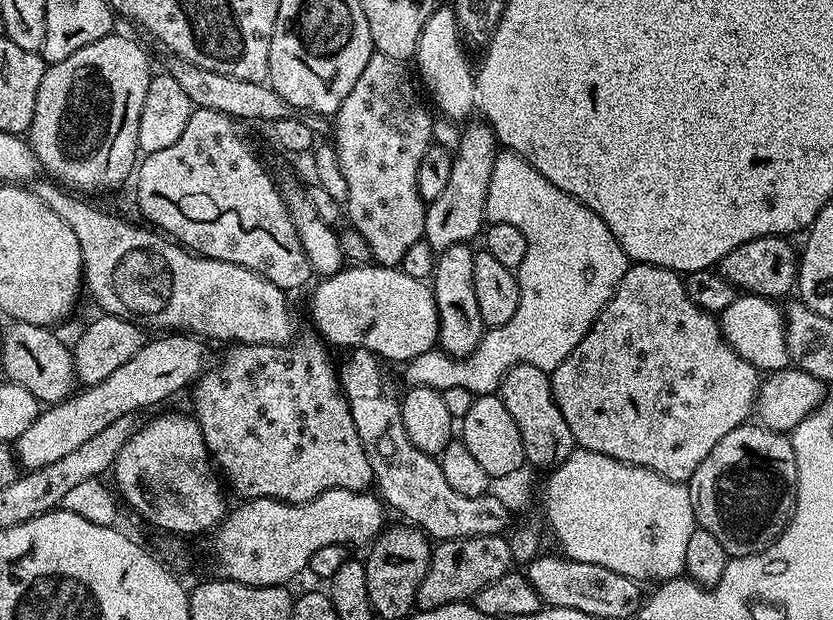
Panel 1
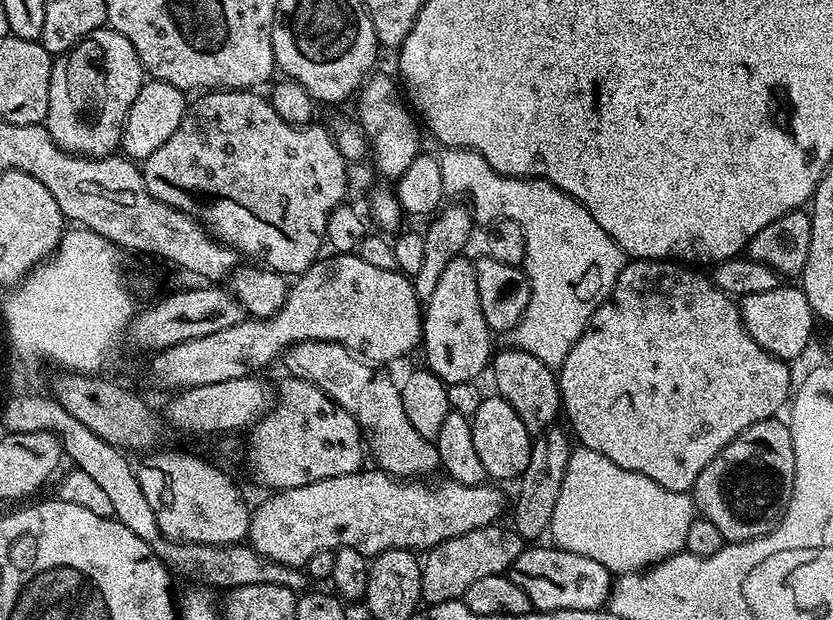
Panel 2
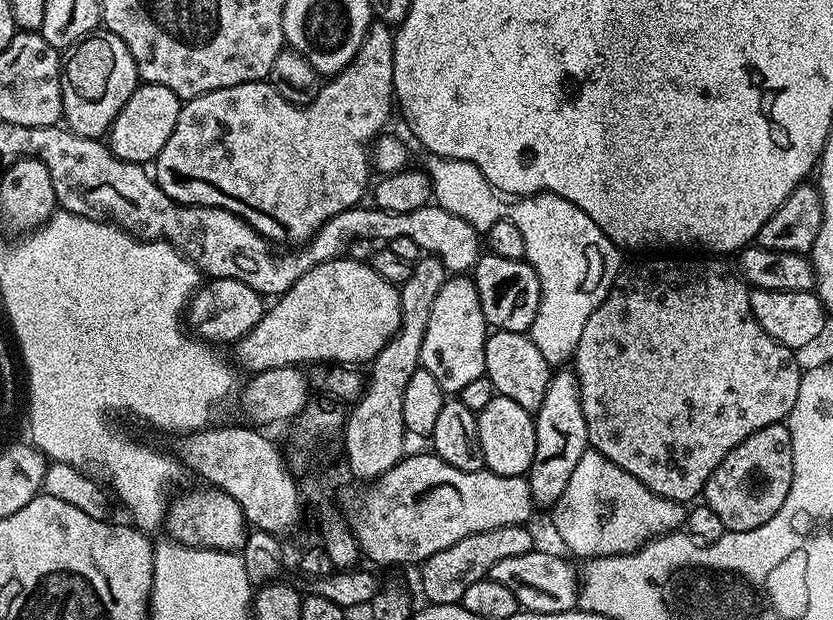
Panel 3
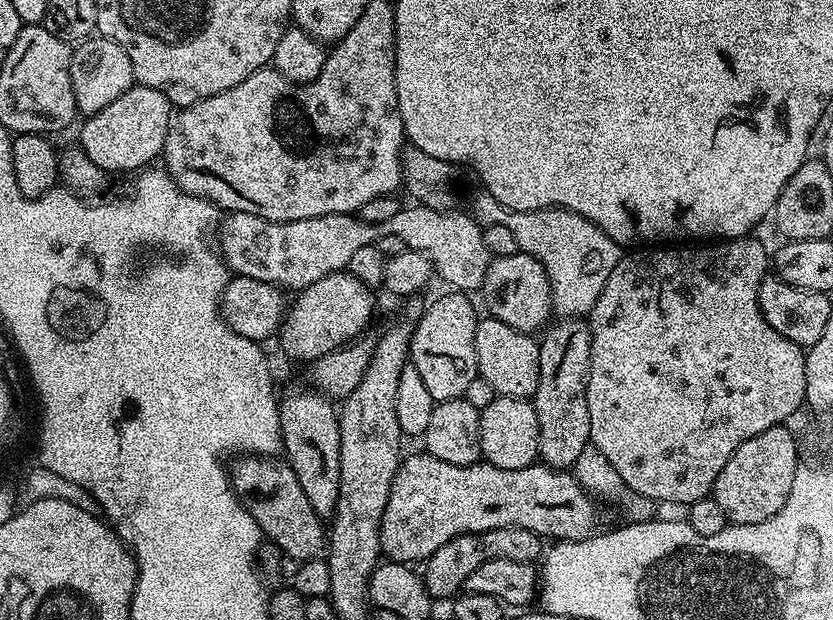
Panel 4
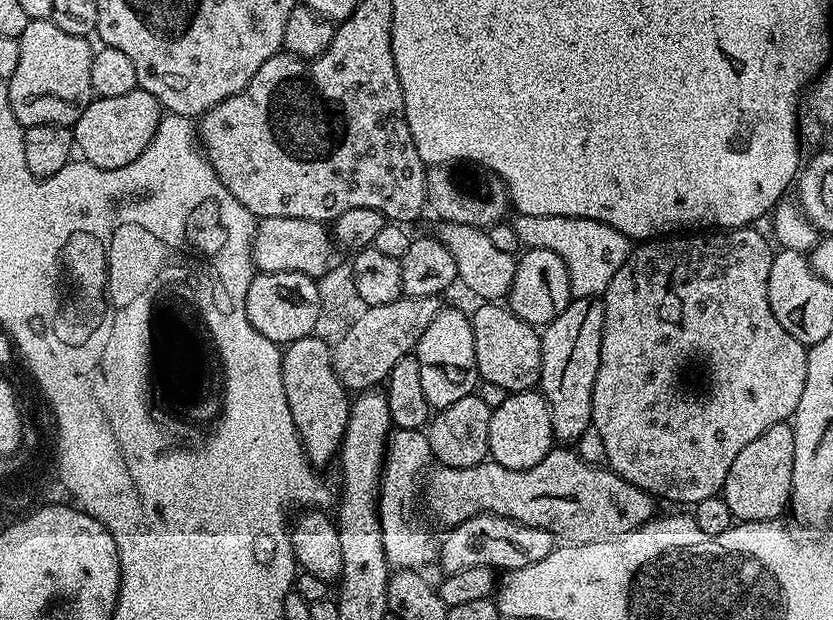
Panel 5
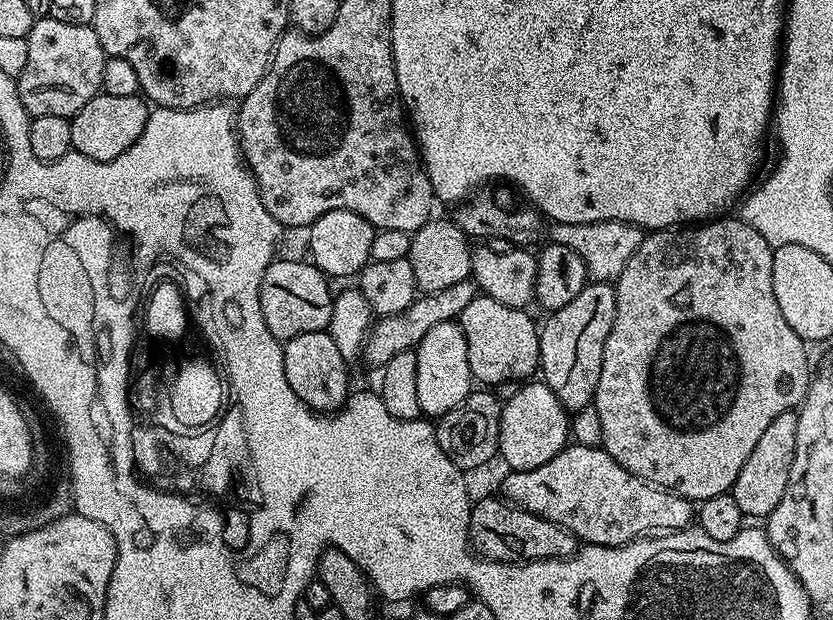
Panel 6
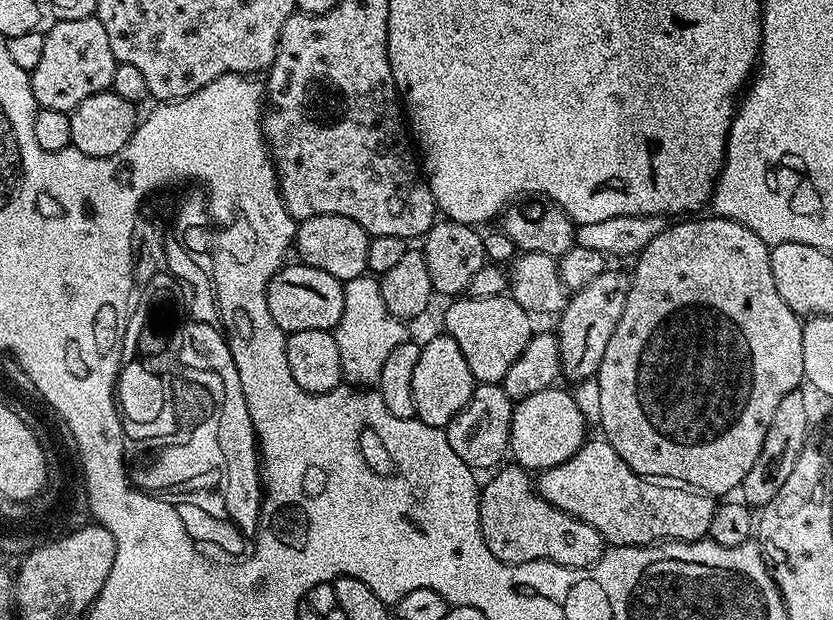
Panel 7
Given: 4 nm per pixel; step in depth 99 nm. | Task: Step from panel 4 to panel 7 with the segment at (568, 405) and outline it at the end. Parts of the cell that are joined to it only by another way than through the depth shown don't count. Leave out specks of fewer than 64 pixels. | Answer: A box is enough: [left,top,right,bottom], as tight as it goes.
[554,267,632,381]

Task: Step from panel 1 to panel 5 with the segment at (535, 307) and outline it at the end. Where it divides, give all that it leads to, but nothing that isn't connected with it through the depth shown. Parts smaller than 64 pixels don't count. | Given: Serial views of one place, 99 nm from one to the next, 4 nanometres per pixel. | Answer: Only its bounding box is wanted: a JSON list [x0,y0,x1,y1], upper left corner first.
[511,215,630,297]

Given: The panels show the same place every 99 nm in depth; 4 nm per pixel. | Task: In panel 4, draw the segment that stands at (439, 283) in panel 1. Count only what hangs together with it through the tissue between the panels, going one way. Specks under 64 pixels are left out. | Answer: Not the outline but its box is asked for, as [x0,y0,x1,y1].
[410,290,478,402]

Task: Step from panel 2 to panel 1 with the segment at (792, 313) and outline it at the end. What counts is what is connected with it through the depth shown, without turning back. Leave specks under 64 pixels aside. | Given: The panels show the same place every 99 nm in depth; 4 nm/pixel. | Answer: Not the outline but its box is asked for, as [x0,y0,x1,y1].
[718,294,790,374]

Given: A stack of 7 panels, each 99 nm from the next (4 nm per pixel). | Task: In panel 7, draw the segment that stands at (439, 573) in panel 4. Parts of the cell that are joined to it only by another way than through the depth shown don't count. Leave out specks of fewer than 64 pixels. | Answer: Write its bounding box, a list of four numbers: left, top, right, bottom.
[480,466,606,568]

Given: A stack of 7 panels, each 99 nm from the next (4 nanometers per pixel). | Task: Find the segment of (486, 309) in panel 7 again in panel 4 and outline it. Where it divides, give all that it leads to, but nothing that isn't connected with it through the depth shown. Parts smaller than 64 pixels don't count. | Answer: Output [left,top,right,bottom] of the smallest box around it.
[476,319,540,400]

